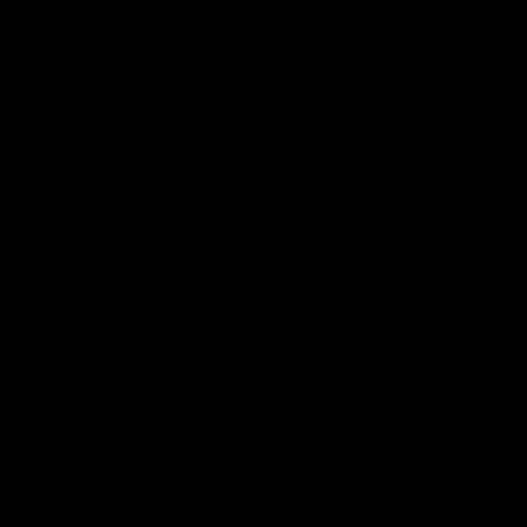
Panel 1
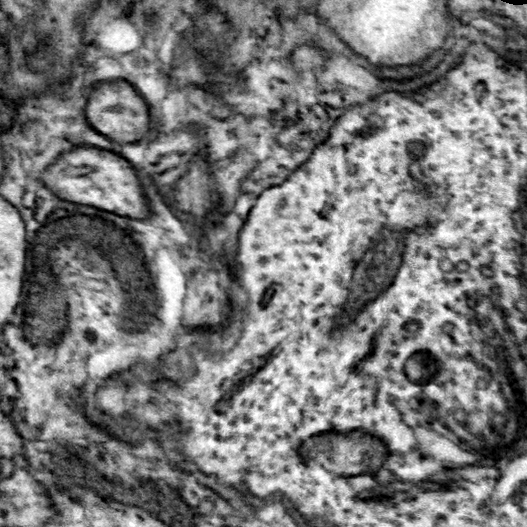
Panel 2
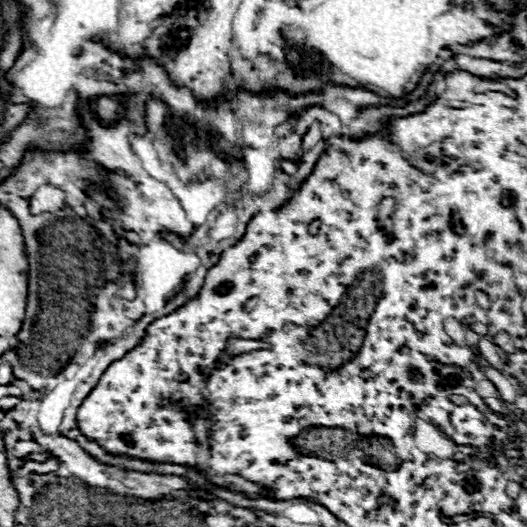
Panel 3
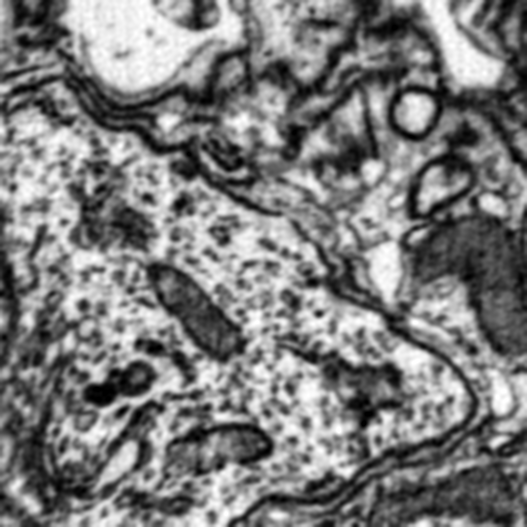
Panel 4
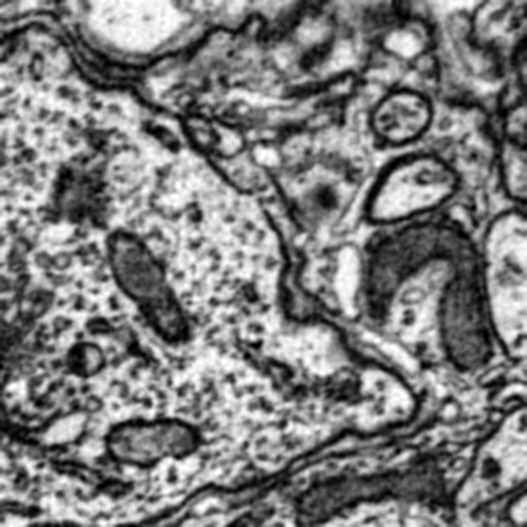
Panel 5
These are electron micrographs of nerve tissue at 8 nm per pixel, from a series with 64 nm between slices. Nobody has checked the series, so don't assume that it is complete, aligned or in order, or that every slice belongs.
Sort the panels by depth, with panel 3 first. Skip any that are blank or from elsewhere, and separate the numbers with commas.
3, 4, 5, 2

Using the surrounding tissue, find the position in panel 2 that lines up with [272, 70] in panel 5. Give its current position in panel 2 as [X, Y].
[250, 68]

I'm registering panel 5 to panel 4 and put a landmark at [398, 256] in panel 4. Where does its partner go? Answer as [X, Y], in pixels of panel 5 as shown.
[359, 259]

